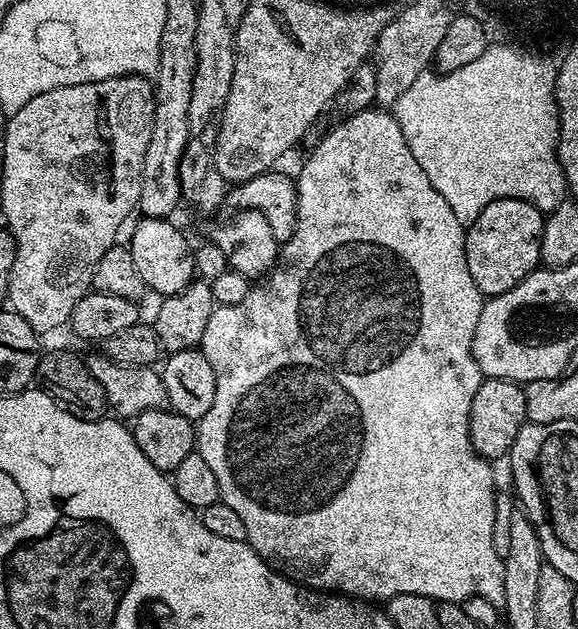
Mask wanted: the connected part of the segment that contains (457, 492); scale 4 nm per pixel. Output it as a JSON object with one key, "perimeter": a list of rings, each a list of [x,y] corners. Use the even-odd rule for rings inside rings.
{"perimeter":[[[361,108],[356,112],[358,114],[351,115],[346,122],[339,123],[310,152],[309,159],[306,160],[305,167],[301,170],[301,175],[296,175],[297,227],[292,236],[280,247],[276,265],[261,282],[263,283],[262,286],[254,285],[247,292],[247,296],[243,296],[243,300],[239,300],[237,304],[214,305],[211,320],[207,320],[207,332],[203,332],[203,340],[199,349],[207,356],[211,368],[215,368],[217,391],[215,392],[215,404],[199,419],[199,425],[196,427],[197,444],[195,450],[196,453],[203,456],[203,460],[207,460],[207,465],[215,472],[215,480],[219,480],[220,501],[225,502],[227,508],[235,508],[235,513],[243,519],[243,525],[247,527],[245,541],[248,542],[249,547],[272,570],[285,575],[286,578],[291,578],[294,582],[318,592],[340,592],[346,596],[356,596],[361,600],[377,600],[373,598],[388,600],[394,598],[397,594],[415,592],[432,598],[438,603],[462,603],[467,596],[481,594],[487,600],[491,600],[491,604],[501,608],[505,605],[505,588],[503,586],[505,560],[499,556],[499,552],[495,552],[495,540],[493,539],[495,500],[497,499],[495,489],[493,490],[493,470],[489,467],[492,465],[486,459],[474,452],[469,439],[471,400],[475,400],[475,392],[481,387],[483,381],[481,369],[478,368],[473,355],[475,324],[479,324],[483,295],[479,292],[475,280],[471,280],[471,272],[467,272],[467,256],[465,255],[466,227],[457,219],[455,212],[451,212],[451,204],[447,204],[447,200],[443,200],[443,196],[439,196],[439,192],[435,192],[431,180],[427,180],[427,172],[423,172],[419,160],[415,160],[415,156],[407,144],[402,123],[398,119],[396,122],[389,115],[390,111],[385,108]]]}

